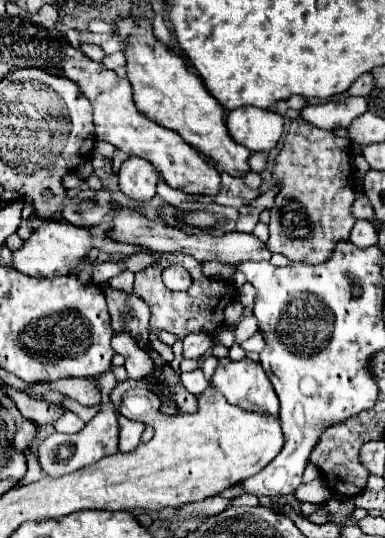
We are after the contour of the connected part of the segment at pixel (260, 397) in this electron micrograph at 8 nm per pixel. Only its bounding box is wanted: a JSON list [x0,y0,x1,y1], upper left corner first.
[213,358,279,414]

